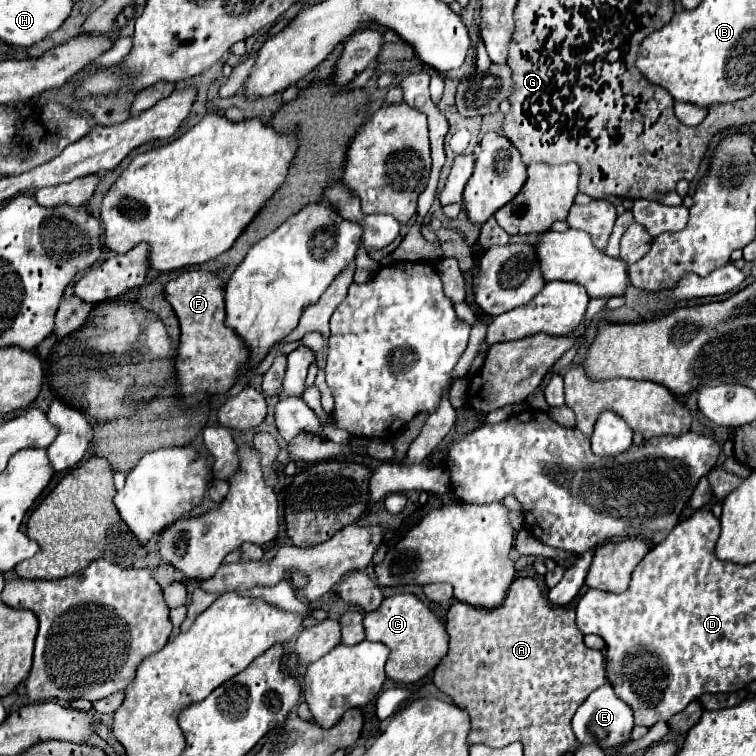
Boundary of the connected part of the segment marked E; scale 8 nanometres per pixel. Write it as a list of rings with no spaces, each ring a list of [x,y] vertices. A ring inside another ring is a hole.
[[[606,682],[598,690],[594,690],[584,700],[584,704],[576,710],[576,714],[572,718],[572,728],[574,728],[576,740],[580,744],[598,744],[604,750],[606,748],[616,748],[622,742],[628,742],[632,726],[634,726],[634,712],[632,712],[632,708],[624,700],[620,700],[614,694],[614,688],[612,688],[610,682]]]

